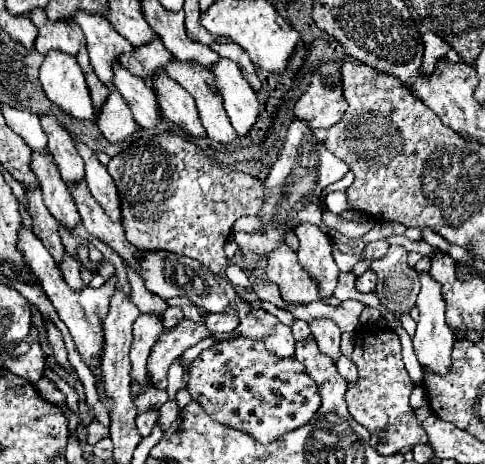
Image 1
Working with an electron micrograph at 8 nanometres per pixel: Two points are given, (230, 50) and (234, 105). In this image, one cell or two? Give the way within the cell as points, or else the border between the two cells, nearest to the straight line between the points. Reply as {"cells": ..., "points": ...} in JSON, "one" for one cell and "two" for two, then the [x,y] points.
{"cells":"two","points":[[221,58],[232,60],[237,64],[243,76],[251,85],[251,88],[257,93]]}

